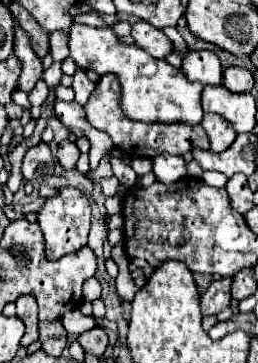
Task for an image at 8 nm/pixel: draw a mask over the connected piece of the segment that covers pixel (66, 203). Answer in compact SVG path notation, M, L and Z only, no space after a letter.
M62 187L60 193L52 199L46 199L44 207L38 211L38 225L44 235L44 255L50 261L60 259L62 255L76 253L88 243L90 231L90 203L80 189Z

